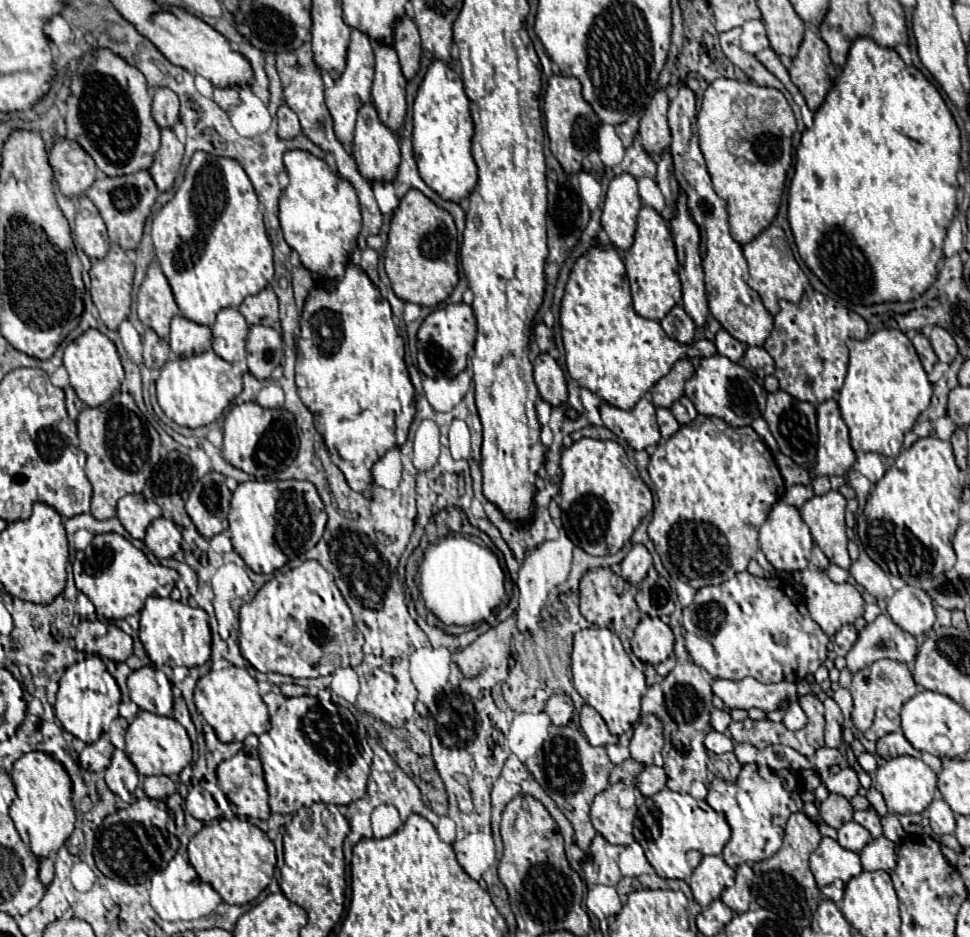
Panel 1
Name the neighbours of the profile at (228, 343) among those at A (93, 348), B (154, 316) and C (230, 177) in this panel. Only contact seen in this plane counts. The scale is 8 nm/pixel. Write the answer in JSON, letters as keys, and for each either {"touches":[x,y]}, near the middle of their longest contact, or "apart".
{"A":"apart","B":"apart","C":{"touches":[220,310]}}

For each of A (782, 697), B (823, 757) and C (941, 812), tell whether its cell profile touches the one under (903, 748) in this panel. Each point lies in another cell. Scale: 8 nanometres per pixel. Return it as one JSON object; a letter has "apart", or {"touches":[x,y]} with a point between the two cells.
{"A":"apart","B":"apart","C":"apart"}

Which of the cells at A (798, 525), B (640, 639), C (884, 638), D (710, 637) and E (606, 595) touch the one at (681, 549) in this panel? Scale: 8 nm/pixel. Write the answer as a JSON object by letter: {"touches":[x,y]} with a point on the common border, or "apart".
{"A":{"touches":[764,522]},"B":"apart","C":"apart","D":{"touches":[723,581]},"E":"apart"}

